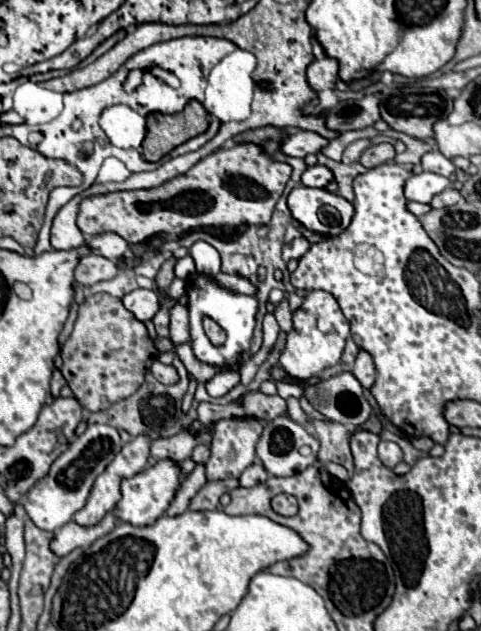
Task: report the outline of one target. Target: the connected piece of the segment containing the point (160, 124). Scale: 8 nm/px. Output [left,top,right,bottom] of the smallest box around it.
[143,101,209,161]

